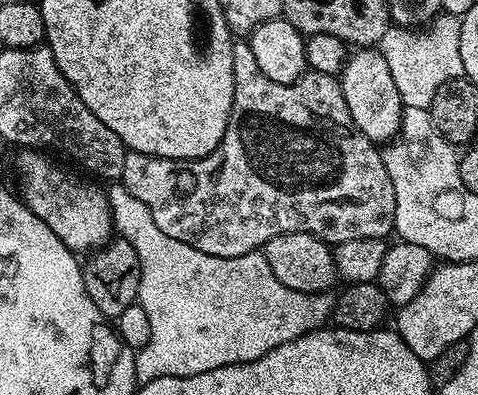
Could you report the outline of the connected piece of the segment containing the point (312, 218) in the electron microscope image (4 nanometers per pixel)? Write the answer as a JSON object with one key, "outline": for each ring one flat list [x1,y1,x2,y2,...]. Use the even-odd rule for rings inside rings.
{"outline":[[242,38,235,39,232,46,232,74,234,75,232,110,228,118,228,126,224,130,224,138,220,138,216,150,195,160,173,160,163,156,149,156,143,152,127,151,120,183,128,190,128,194,132,194,132,198,137,198,140,202,144,202,144,206,148,206,148,214,152,214,152,222,156,222,156,226,160,226,160,230,164,230,168,238,176,238,176,242,184,242,216,258,236,258,240,254,259,251,273,236,289,232,307,232,318,236,331,246,343,244,352,238,381,240,389,237,394,232,394,215,396,214,396,194,392,190,392,178,388,178,388,170,382,161,379,145,369,140,358,129,356,122,352,122,352,114,348,114,348,102,344,102,341,83,333,76,325,76,309,70,303,72,298,80,290,84,272,82,272,78,268,78,268,74,264,74,260,66,256,66,256,58,252,54,249,43]]}

